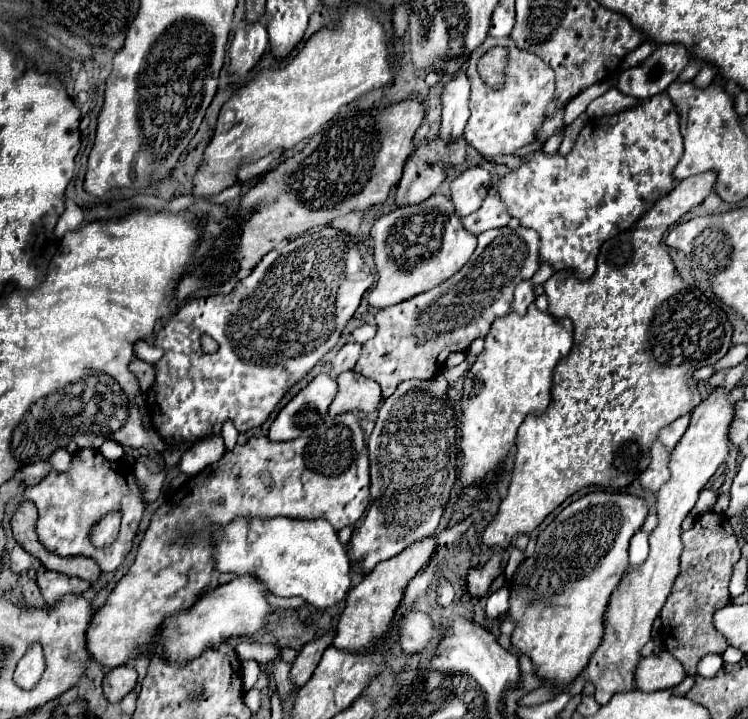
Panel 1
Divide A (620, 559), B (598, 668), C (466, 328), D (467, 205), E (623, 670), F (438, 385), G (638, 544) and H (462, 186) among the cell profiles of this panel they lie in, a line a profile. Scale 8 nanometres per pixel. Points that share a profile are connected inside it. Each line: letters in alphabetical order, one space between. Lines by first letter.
A
B E
C
D H
F
G

